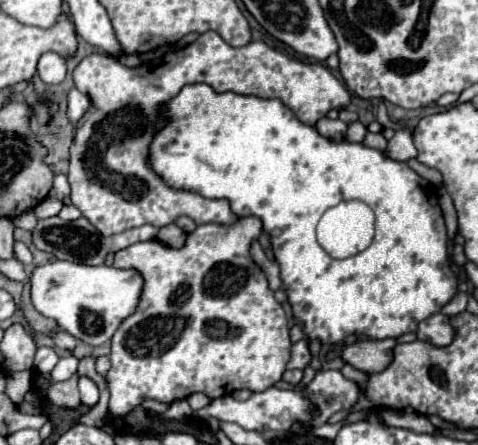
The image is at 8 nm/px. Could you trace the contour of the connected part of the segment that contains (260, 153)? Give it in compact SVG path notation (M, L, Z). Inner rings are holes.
M197 83L193 87L183 87L181 93L177 95L177 99L169 101L169 127L165 127L165 131L161 131L161 135L157 135L157 139L153 139L153 155L149 155L149 167L153 167L153 171L157 171L171 187L181 187L187 191L197 191L201 195L205 195L207 199L229 199L231 203L231 211L239 217L243 215L255 215L263 221L263 229L269 233L271 237L271 245L273 245L273 253L275 259L281 267L281 281L287 293L287 301L291 303L293 315L299 323L303 323L303 333L313 341L313 339L321 339L323 345L339 345L345 341L345 337L349 335L363 335L367 339L387 339L387 337L401 337L403 333L415 331L417 325L421 321L425 321L427 317L435 315L441 311L443 305L447 305L455 295L457 295L457 275L451 271L449 267L449 257L447 257L447 231L445 231L445 223L443 223L443 213L437 201L437 193L433 189L431 183L427 183L423 177L419 177L407 163L399 163L389 159L383 151L365 147L363 143L349 143L349 141L341 141L341 143L331 143L329 139L321 137L317 133L315 127L303 125L279 99L259 99L259 97L243 97L237 93L225 93L225 95L217 95L209 85L205 83ZM349 199L359 199L363 203L367 203L373 213L375 213L375 237L373 243L345 261L337 261L333 257L329 257L329 253L317 243L315 237L315 227L321 219L321 215L341 203L341 201L349 201Z

